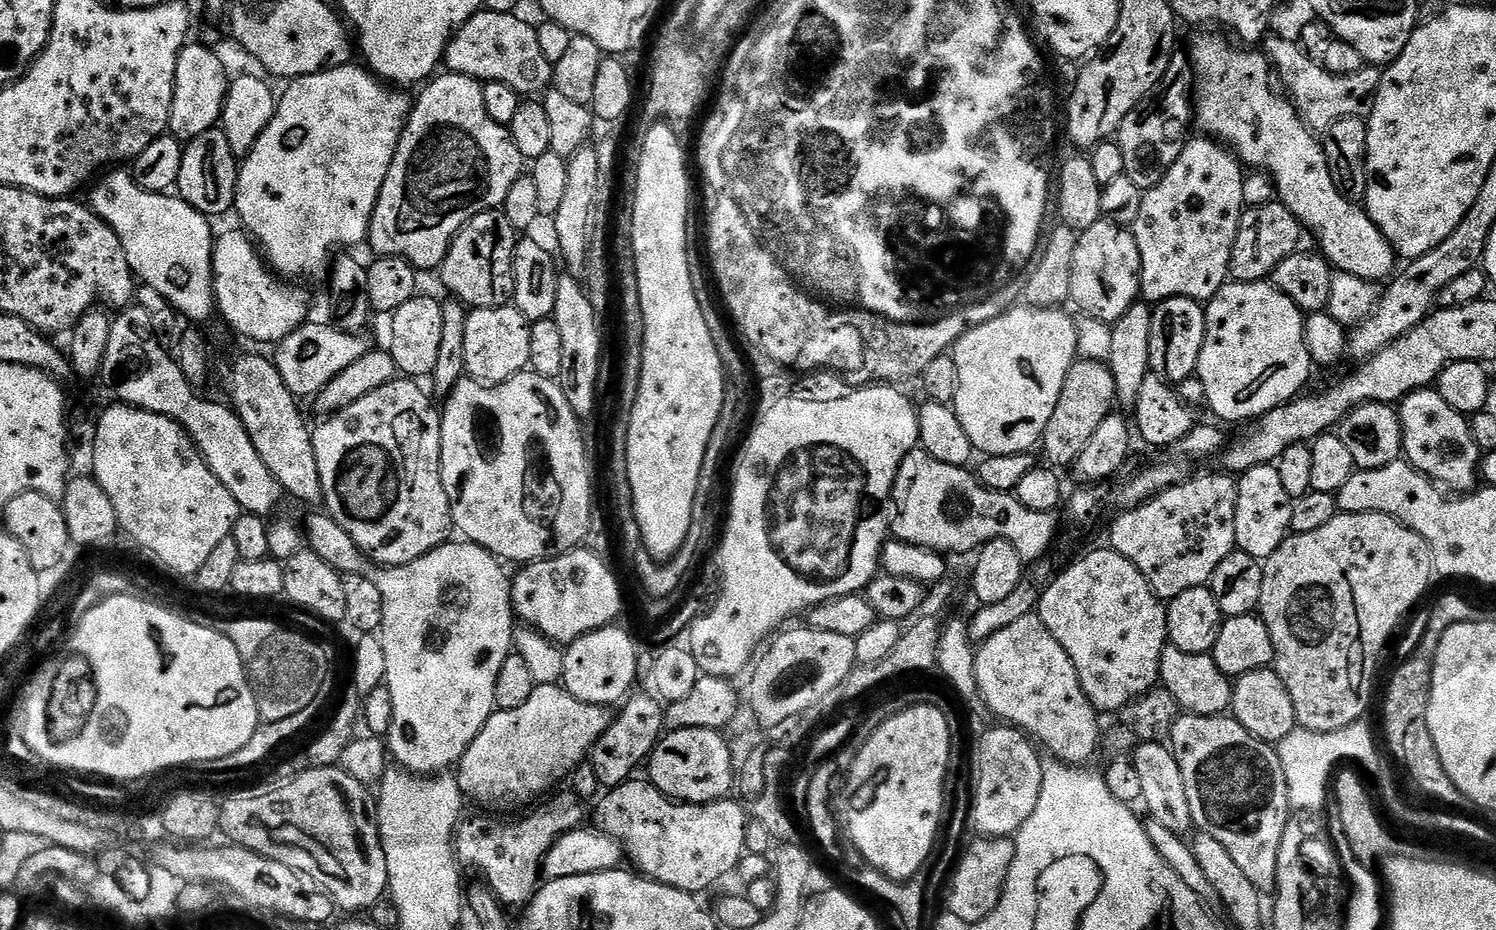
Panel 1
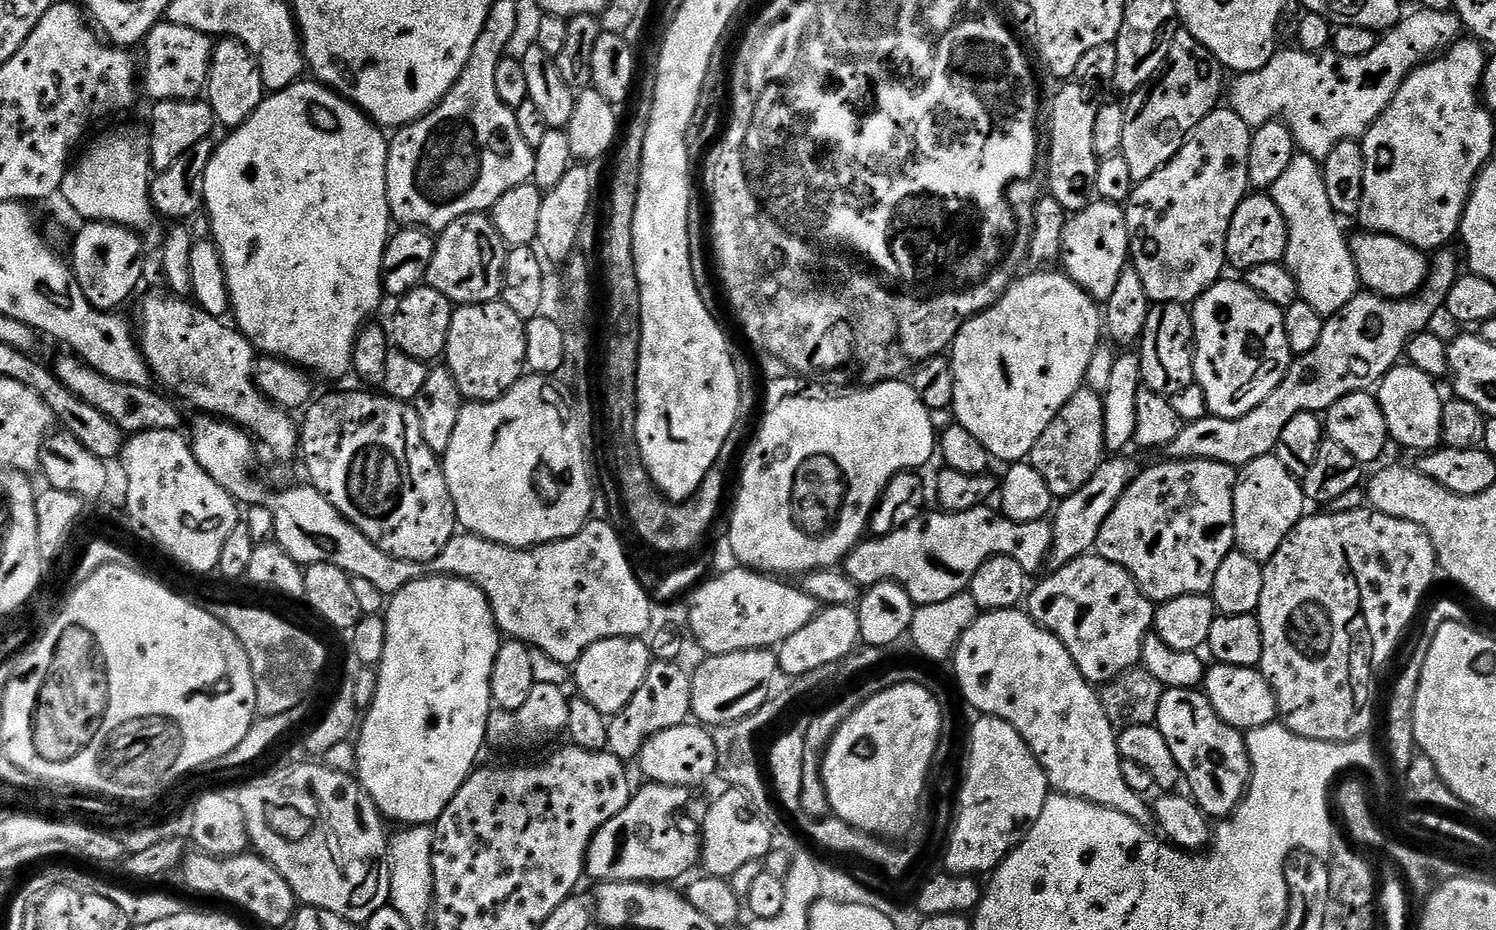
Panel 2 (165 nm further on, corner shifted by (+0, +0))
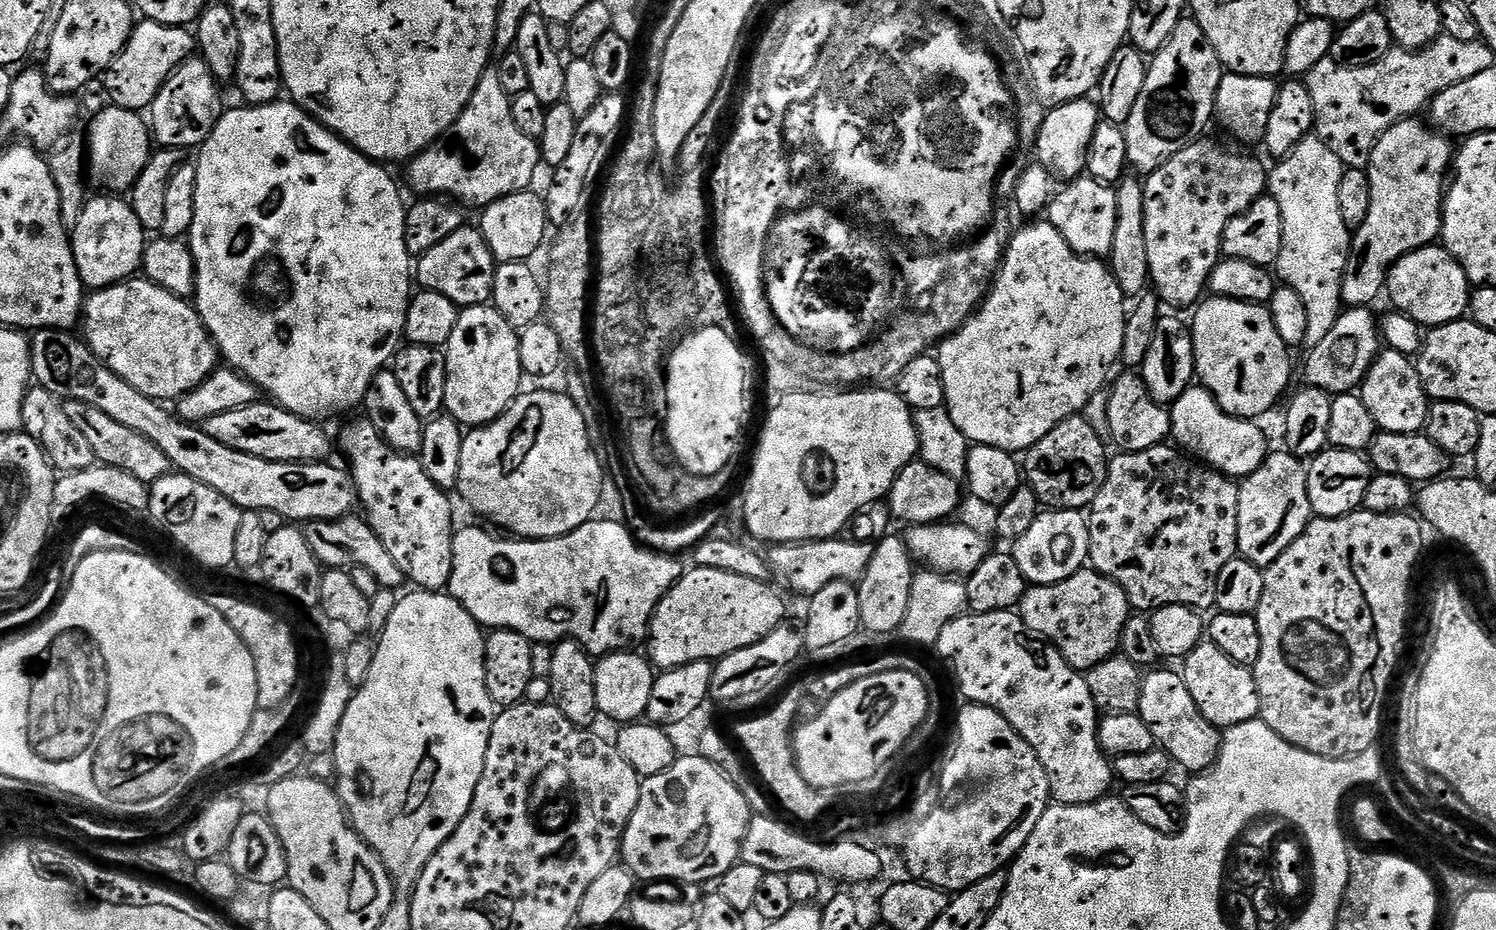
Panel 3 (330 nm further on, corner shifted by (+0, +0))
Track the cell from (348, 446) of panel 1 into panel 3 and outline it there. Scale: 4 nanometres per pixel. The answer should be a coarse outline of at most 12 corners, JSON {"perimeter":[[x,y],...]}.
{"perimeter":[[367,418],[338,448],[407,583],[444,592],[452,504]]}

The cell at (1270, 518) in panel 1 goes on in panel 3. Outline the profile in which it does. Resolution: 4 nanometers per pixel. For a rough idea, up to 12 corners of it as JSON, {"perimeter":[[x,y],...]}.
{"perimeter":[[1305,461],[1239,485],[1236,550],[1263,570],[1313,519]]}

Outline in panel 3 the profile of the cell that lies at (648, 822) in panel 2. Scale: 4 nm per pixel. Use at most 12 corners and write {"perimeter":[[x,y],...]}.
{"perimeter":[[702,755],[641,783],[620,843],[644,880],[704,886],[753,815]]}

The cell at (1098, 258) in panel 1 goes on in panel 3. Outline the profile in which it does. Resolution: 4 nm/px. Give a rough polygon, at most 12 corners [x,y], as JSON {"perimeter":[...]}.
{"perimeter":[[1065,183],[1046,220],[1079,256],[1107,258],[1118,223],[1115,187]]}

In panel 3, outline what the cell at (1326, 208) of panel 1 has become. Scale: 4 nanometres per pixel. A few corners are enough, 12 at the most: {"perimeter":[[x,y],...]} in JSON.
{"perimeter":[[1443,246],[1389,268],[1395,311],[1428,330],[1465,319],[1468,275]]}

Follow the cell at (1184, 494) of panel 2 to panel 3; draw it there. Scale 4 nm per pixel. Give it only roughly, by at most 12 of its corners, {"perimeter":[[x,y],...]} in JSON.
{"perimeter":[[1163,443],[1113,455],[1088,564],[1140,614],[1211,609],[1239,483]]}

